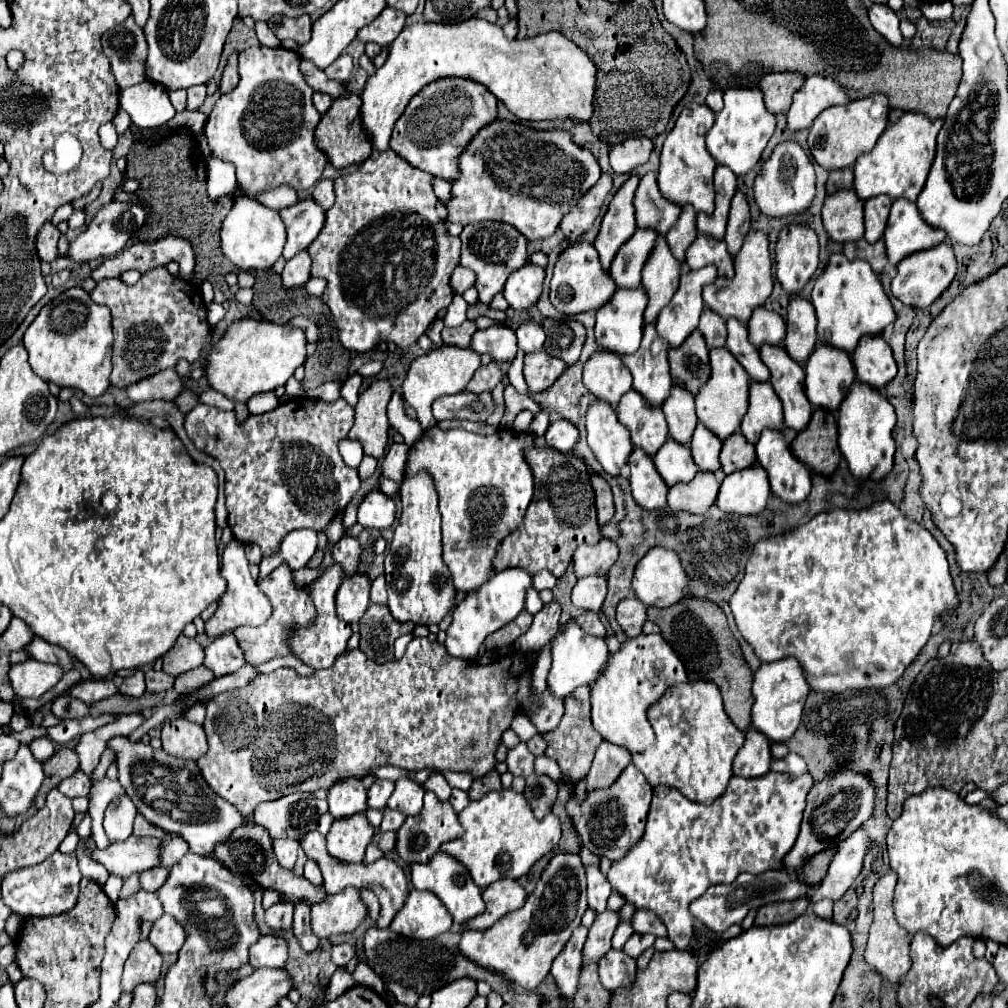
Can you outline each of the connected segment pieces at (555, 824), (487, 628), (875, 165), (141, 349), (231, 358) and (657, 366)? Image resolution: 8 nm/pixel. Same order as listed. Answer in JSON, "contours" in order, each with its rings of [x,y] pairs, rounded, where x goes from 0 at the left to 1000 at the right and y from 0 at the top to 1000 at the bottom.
{"contours":[[[[509,783],[489,785],[475,795],[467,795],[455,807],[455,814],[461,822],[459,830],[438,838],[438,844],[459,856],[471,878],[477,882],[499,870],[515,872],[523,868],[529,856],[543,848],[557,832],[555,813],[549,807],[545,807],[539,814],[531,813],[521,791]]],[[[501,564],[493,566],[489,570],[489,576],[485,576],[481,584],[465,588],[449,606],[449,616],[443,624],[443,634],[441,634],[443,648],[459,656],[469,656],[481,632],[495,626],[503,618],[511,616],[511,612],[521,604],[521,592],[525,582],[529,582],[529,572],[521,568],[521,564]]],[[[898,112],[888,124],[880,126],[870,144],[860,152],[854,154],[852,160],[846,166],[848,172],[848,191],[854,199],[860,199],[870,193],[882,193],[884,197],[900,197],[910,199],[910,193],[914,191],[922,166],[928,156],[928,144],[930,144],[930,132],[936,126],[936,118],[922,120],[918,114]]],[[[164,265],[142,271],[136,283],[126,283],[116,277],[102,277],[96,281],[94,289],[90,289],[90,297],[110,307],[112,332],[114,332],[110,382],[114,384],[122,386],[138,376],[144,376],[146,372],[154,372],[164,364],[174,364],[178,356],[186,356],[188,360],[191,360],[199,352],[201,344],[209,338],[209,326],[205,322],[205,309],[197,285],[191,283],[189,279],[176,277]]],[[[239,316],[225,324],[221,334],[211,342],[203,358],[207,384],[229,398],[245,400],[251,392],[273,388],[283,382],[291,368],[303,358],[303,332],[291,322],[271,322],[265,318]]],[[[648,322],[638,326],[638,338],[632,350],[618,354],[618,362],[628,372],[628,386],[644,404],[656,404],[668,386],[662,358],[662,342],[652,334]]]]}

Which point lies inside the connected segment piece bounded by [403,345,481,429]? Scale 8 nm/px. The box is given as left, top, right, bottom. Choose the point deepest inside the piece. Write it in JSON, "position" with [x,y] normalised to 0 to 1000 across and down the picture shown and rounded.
{"position":[442,367]}

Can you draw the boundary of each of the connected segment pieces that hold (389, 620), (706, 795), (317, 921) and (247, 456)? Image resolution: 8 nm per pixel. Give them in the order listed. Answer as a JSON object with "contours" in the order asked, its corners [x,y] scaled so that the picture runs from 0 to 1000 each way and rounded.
{"contours":[[[[368,598],[356,616],[356,644],[372,658],[384,658],[390,654],[392,634],[402,628],[408,628],[410,622],[410,618],[396,618],[394,614],[390,614],[384,600]]],[[[682,676],[680,680],[670,680],[668,684],[664,684],[664,688],[660,688],[652,701],[648,701],[648,707],[644,707],[644,715],[650,723],[652,737],[648,739],[648,743],[636,747],[636,751],[628,751],[628,759],[642,771],[644,779],[668,779],[680,791],[691,797],[709,795],[719,785],[719,779],[727,769],[725,755],[739,735],[739,725],[731,723],[723,715],[713,684],[701,676]]],[[[340,882],[334,888],[324,888],[309,900],[309,920],[314,930],[332,930],[352,924],[362,912],[364,902],[354,882]]],[[[299,394],[279,400],[275,406],[249,412],[237,422],[231,408],[217,408],[213,404],[195,402],[184,412],[184,430],[193,443],[219,459],[223,467],[223,495],[227,507],[227,525],[239,539],[253,539],[261,551],[273,551],[285,529],[295,525],[322,527],[324,519],[340,507],[358,483],[358,475],[352,465],[344,463],[336,451],[336,438],[344,434],[350,424],[350,404],[342,396],[330,400]]]]}

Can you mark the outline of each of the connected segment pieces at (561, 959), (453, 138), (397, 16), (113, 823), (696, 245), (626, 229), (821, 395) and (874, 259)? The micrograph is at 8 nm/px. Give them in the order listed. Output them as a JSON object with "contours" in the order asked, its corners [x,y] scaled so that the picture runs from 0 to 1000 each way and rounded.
{"contours":[[[[574,918],[568,924],[561,941],[553,947],[553,951],[547,957],[547,967],[551,969],[557,987],[563,991],[566,991],[572,983],[574,963],[576,963],[576,941],[578,941],[580,932],[582,932],[582,922]]],[[[441,76],[426,82],[414,92],[388,136],[388,148],[410,166],[441,178],[455,176],[455,154],[469,140],[469,136],[493,118],[493,96],[477,82],[459,76]]],[[[382,7],[378,11],[378,15],[364,27],[360,27],[356,33],[354,33],[354,39],[358,43],[374,43],[378,47],[384,47],[388,45],[388,41],[400,31],[402,27],[402,13],[394,13],[394,9],[386,9]]],[[[126,789],[118,791],[116,795],[112,795],[106,801],[102,820],[104,820],[104,828],[106,828],[108,836],[120,836],[120,834],[124,834],[124,830],[128,830],[132,826],[134,809],[136,809],[136,803]]],[[[691,235],[682,249],[680,261],[686,269],[691,269],[699,263],[709,263],[711,271],[725,277],[727,275],[727,257],[723,255],[717,239],[707,239],[707,235]]],[[[626,176],[608,195],[602,213],[596,219],[596,227],[594,233],[588,241],[588,245],[594,251],[594,259],[598,269],[604,269],[612,249],[616,247],[616,243],[620,239],[626,237],[626,233],[630,231],[630,207],[628,207],[628,193],[632,188],[634,178]]],[[[818,342],[811,344],[799,360],[799,390],[809,406],[830,408],[848,380],[842,350],[826,350]]],[[[854,237],[854,239],[848,239],[846,243],[848,243],[846,247],[848,247],[850,257],[860,259],[864,263],[866,271],[876,271],[880,259],[878,259],[878,243],[874,243],[874,239],[862,243],[858,237]]]]}

